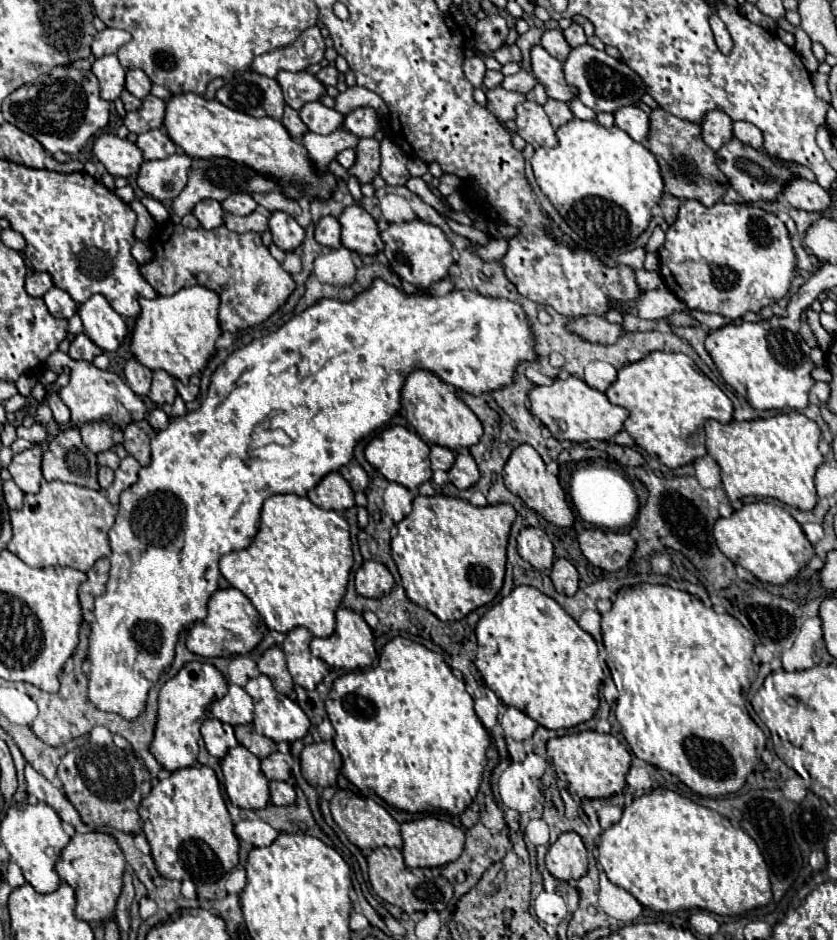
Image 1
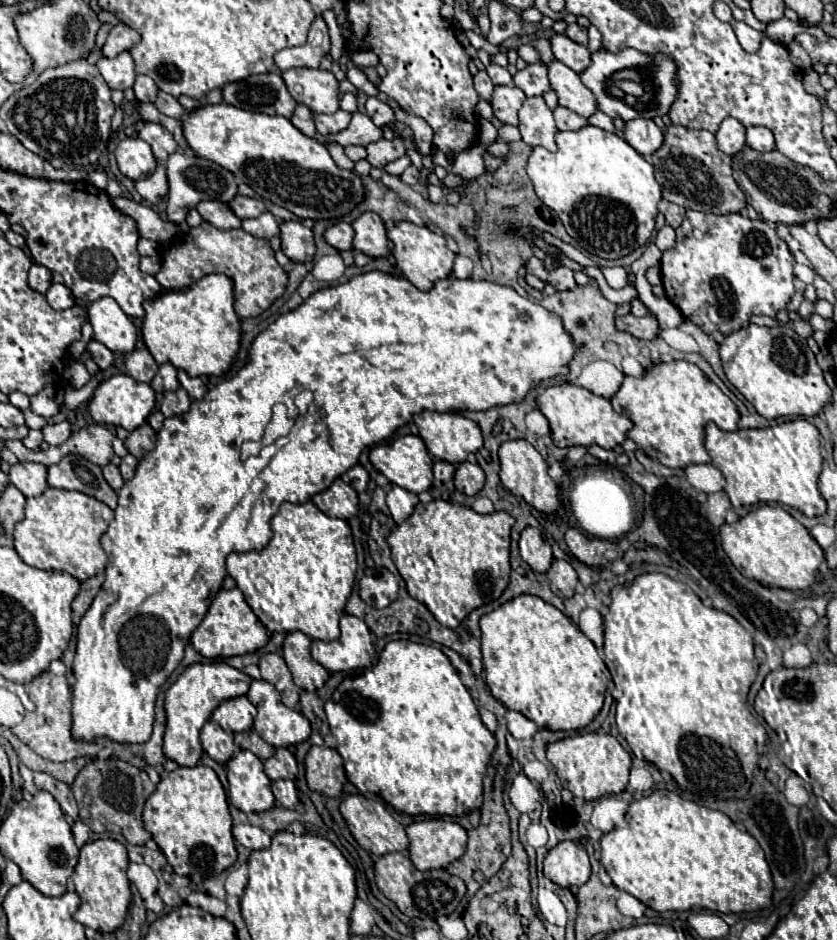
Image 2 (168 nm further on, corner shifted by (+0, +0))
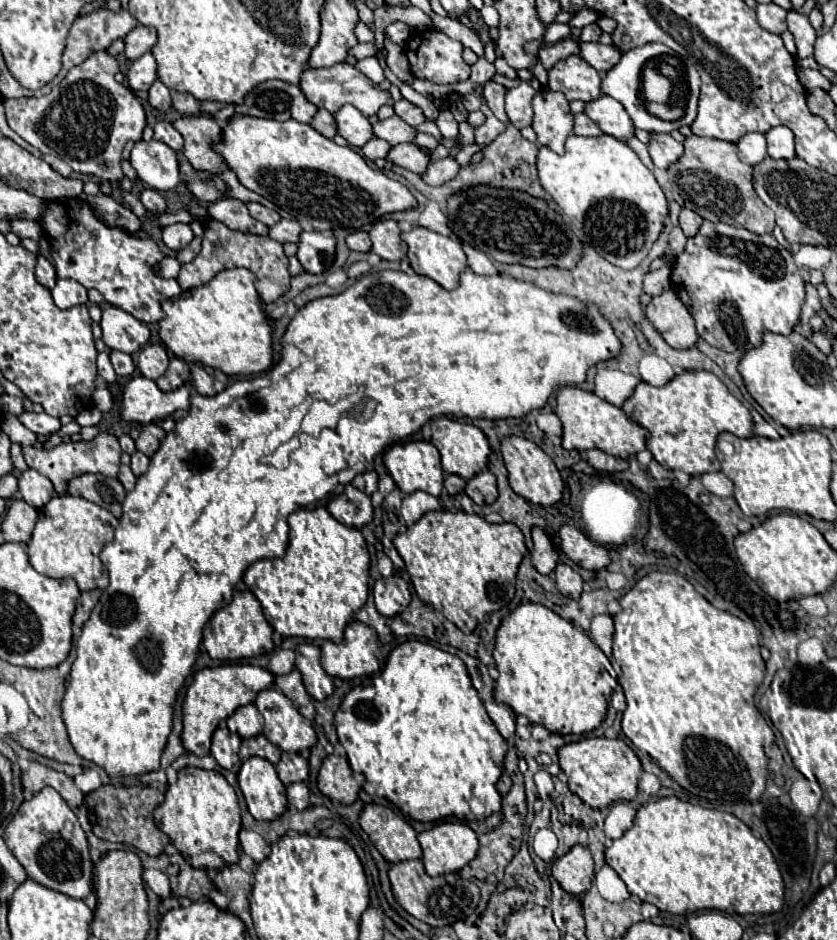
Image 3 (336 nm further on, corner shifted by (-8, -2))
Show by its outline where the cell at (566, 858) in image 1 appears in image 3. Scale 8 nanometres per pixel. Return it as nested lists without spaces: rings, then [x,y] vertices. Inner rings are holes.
[[[572,847],[566,855],[558,857],[552,863],[552,877],[560,887],[572,895],[584,893],[590,889],[594,879],[594,859],[586,847]]]

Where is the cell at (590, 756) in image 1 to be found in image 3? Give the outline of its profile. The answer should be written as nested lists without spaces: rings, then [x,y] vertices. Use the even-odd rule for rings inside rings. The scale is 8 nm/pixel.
[[[588,737],[560,747],[558,757],[560,769],[568,777],[570,791],[590,807],[606,809],[614,801],[632,801],[636,797],[636,785],[638,777],[642,775],[642,765],[636,753],[622,739]]]

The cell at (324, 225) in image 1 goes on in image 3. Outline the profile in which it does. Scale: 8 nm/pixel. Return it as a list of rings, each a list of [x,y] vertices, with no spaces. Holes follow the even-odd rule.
[[[354,231],[354,233],[350,233],[346,237],[346,245],[348,245],[350,251],[364,251],[364,253],[368,253],[372,243],[370,243],[370,237],[368,237],[366,231]]]

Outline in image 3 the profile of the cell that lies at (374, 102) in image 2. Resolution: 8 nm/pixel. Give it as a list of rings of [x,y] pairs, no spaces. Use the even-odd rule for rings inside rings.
[[[400,99],[400,101],[394,103],[394,113],[396,113],[402,121],[406,121],[408,125],[412,125],[412,127],[418,127],[420,123],[426,121],[424,115],[422,115],[422,111],[420,111],[420,107],[412,105],[412,103],[406,101],[406,99]]]

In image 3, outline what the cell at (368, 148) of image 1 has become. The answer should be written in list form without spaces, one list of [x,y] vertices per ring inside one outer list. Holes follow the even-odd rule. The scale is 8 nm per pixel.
[[[400,143],[392,147],[386,157],[386,161],[390,161],[392,165],[398,165],[414,173],[424,173],[428,167],[428,159],[430,155],[426,155],[426,163],[424,163],[424,153],[414,143]]]

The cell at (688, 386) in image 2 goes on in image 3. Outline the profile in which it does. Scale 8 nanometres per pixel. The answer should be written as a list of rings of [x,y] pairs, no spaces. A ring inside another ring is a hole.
[[[684,371],[662,387],[640,381],[632,397],[628,397],[622,405],[622,411],[632,421],[648,429],[650,437],[646,439],[646,447],[660,465],[680,469],[694,477],[702,475],[704,471],[720,469],[714,455],[718,433],[730,431],[736,437],[752,435],[750,411],[710,371]]]

